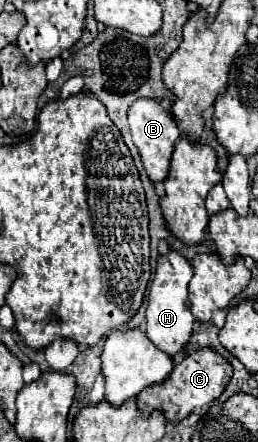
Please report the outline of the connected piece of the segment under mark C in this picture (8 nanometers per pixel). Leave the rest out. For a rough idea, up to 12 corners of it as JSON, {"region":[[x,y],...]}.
{"region":[[197,348],[137,396],[143,414],[177,422],[213,402],[233,366]]}

